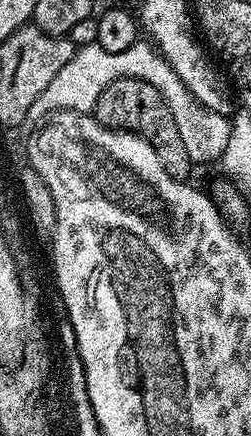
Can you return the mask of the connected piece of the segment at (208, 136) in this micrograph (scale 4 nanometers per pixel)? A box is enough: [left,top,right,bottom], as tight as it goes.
[27,39,234,166]

